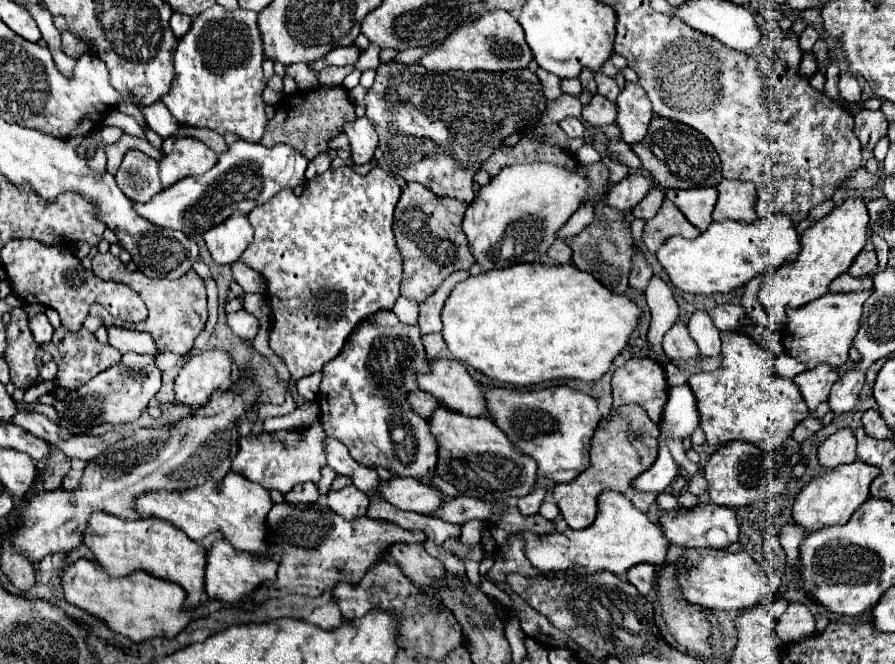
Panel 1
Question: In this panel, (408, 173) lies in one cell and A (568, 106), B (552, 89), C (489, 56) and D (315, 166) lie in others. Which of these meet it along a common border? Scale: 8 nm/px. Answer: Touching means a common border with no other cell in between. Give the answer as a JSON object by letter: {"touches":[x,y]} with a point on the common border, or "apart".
{"A":{"touches":[543,112]},"B":{"touches":[540,84]},"C":{"touches":[472,70]},"D":"apart"}

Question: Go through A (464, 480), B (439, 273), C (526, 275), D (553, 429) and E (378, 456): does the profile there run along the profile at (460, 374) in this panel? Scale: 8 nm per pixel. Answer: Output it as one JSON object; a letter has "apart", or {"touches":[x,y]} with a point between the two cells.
{"A":{"touches":[461,412]},"B":"apart","C":{"touches":[457,360]},"D":{"touches":[484,402]},"E":{"touches":[421,372]}}

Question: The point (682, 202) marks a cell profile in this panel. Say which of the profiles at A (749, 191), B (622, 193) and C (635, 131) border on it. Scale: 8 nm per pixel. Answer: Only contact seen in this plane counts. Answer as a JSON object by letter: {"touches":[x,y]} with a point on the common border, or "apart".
{"A":{"touches":[715,204]},"B":"apart","C":"apart"}

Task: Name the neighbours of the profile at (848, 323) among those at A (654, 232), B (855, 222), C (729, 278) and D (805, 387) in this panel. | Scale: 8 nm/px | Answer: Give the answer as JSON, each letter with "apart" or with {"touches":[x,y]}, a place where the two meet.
{"A":"apart","B":{"touches":[800,307]},"C":"apart","D":{"touches":[824,363]}}

